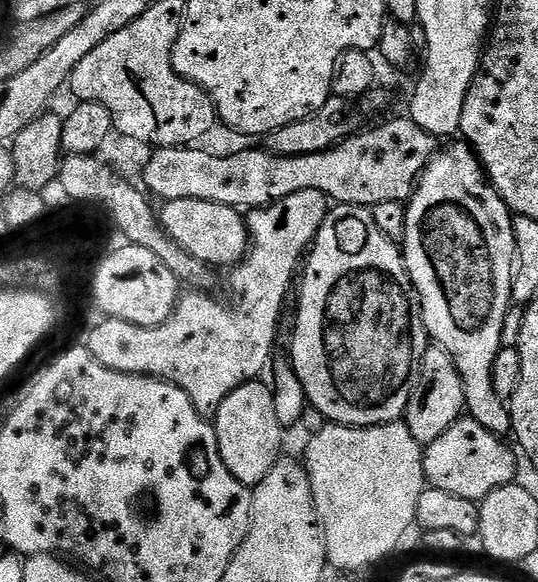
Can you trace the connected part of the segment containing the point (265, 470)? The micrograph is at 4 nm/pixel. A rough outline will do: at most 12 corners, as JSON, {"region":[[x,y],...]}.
{"region":[[269,382],[212,415],[228,473],[251,489],[284,455]]}

